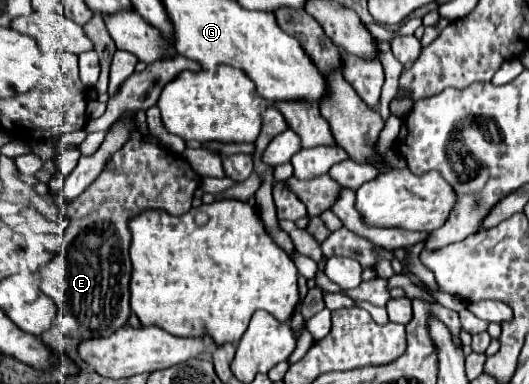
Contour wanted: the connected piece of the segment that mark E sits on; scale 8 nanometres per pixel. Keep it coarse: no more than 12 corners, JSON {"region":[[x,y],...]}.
{"region":[[136,132],[66,206],[40,268],[58,328],[130,318],[126,218],[190,210],[200,176]]}

